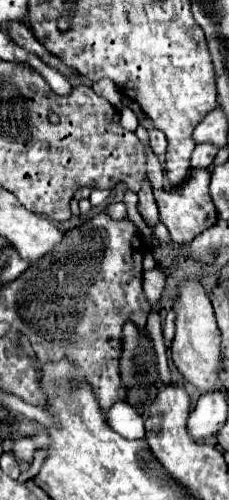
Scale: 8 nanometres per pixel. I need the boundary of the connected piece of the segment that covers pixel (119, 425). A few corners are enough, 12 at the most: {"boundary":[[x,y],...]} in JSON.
{"boundary":[[125,402],[107,410],[107,420],[125,438],[143,438],[143,418]]}

